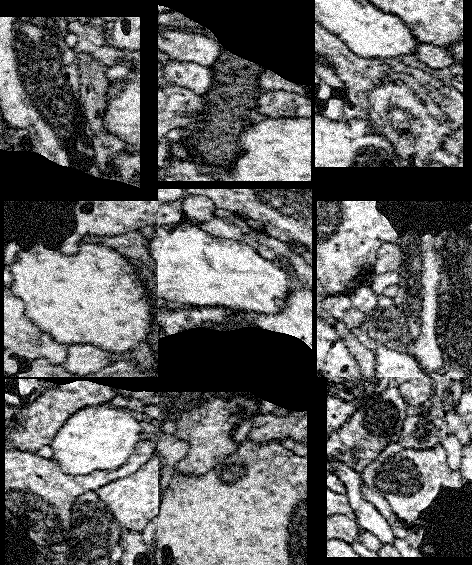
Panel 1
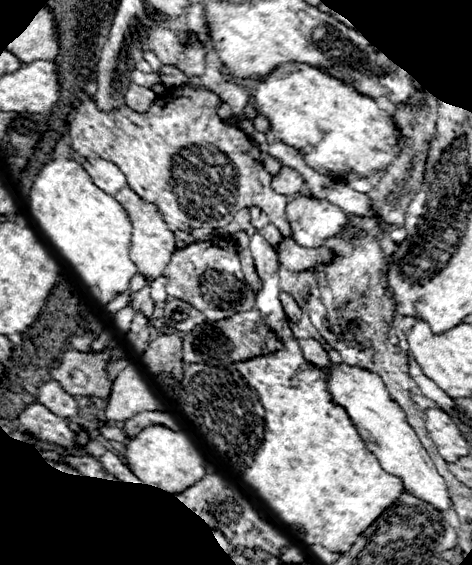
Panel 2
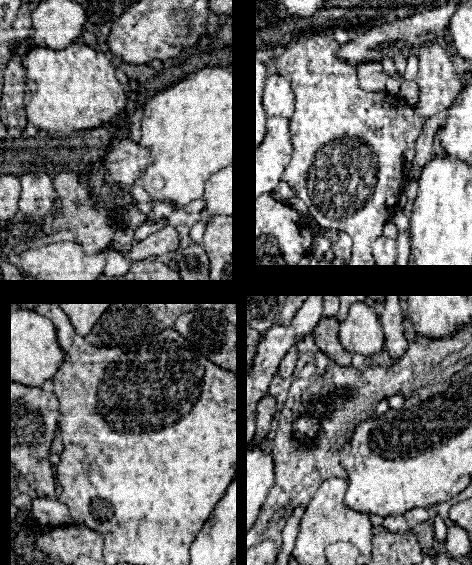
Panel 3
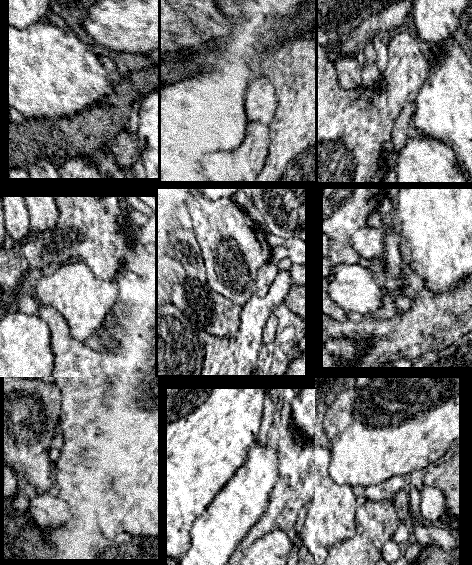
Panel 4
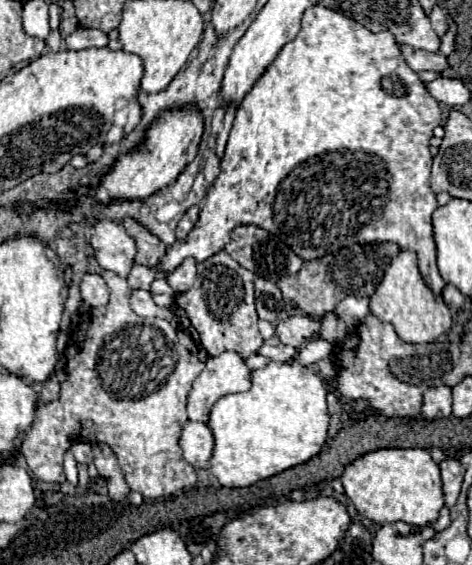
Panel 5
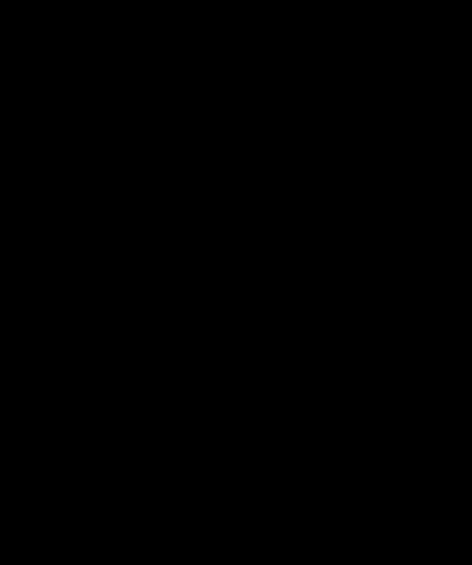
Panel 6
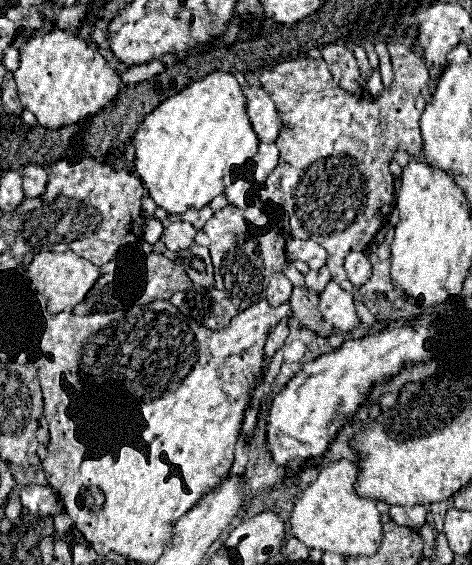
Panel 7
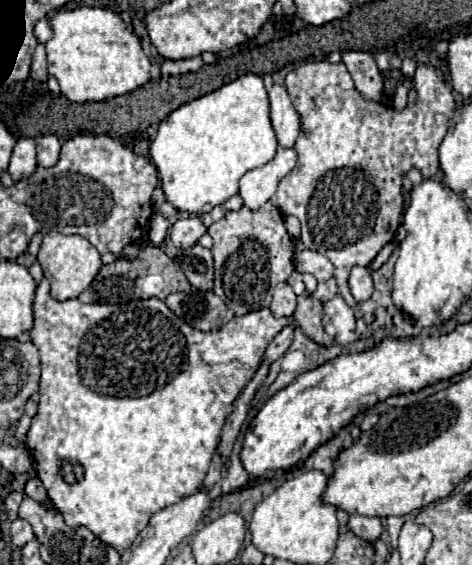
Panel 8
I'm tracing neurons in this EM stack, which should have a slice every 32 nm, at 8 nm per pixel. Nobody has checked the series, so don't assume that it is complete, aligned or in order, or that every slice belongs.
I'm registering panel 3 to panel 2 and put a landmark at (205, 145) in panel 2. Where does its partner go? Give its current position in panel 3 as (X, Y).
(372, 156)

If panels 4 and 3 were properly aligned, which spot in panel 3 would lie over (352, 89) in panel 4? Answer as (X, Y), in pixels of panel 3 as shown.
(374, 90)

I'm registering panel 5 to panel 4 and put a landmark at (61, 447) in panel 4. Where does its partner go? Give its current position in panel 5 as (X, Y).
(433, 138)

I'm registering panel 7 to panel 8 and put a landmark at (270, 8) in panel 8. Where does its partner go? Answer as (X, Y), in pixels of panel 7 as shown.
(233, 7)

